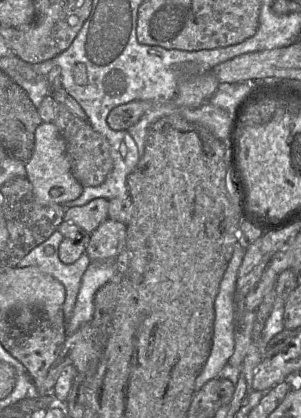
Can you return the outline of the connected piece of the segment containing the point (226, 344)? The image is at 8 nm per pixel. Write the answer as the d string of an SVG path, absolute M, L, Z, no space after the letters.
M237 243L228 267L220 282L219 290L214 301L214 324L213 324L213 338L211 341L211 349L209 356L195 380L195 393L209 380L219 378L224 366L228 363L230 357L233 355L235 341L235 298L236 298L236 281L239 267L242 263L246 249Z

